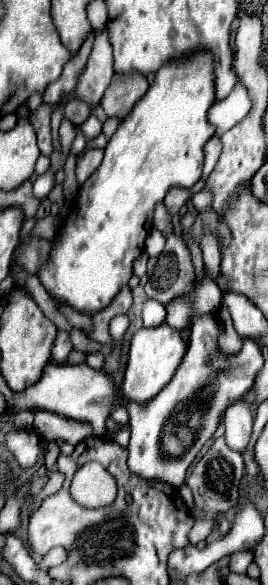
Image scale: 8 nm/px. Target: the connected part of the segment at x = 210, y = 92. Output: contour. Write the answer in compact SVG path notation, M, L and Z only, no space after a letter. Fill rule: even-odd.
M196 53L160 67L146 95L134 105L130 115L120 121L116 133L108 141L102 165L80 187L80 213L70 213L65 220L69 222L62 224L60 233L52 241L52 257L48 257L48 265L40 269L40 279L58 303L92 315L104 309L108 301L112 301L112 297L128 285L134 259L144 251L144 239L150 235L156 203L164 199L170 187L190 189L202 175L202 149L214 135L214 127L208 123L206 113L214 101L214 63L210 53Z

